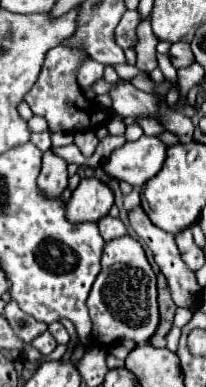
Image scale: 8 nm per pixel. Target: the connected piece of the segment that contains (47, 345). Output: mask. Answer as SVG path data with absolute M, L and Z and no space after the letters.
M45 331L43 335L39 335L37 339L33 339L33 343L31 343L37 351L41 351L43 355L49 355L55 347L57 347L57 343L55 343L55 339L51 337L51 333L49 331Z

